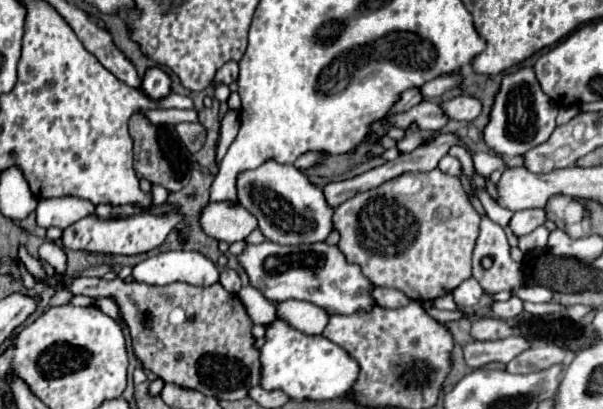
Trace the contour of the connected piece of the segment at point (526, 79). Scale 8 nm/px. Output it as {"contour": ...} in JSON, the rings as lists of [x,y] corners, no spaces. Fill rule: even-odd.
{"contour":[[[519,68],[501,78],[501,86],[495,94],[495,102],[489,114],[489,122],[483,128],[483,140],[495,154],[519,156],[549,138],[549,134],[557,126],[555,118],[557,104],[541,90],[533,68]]]}

